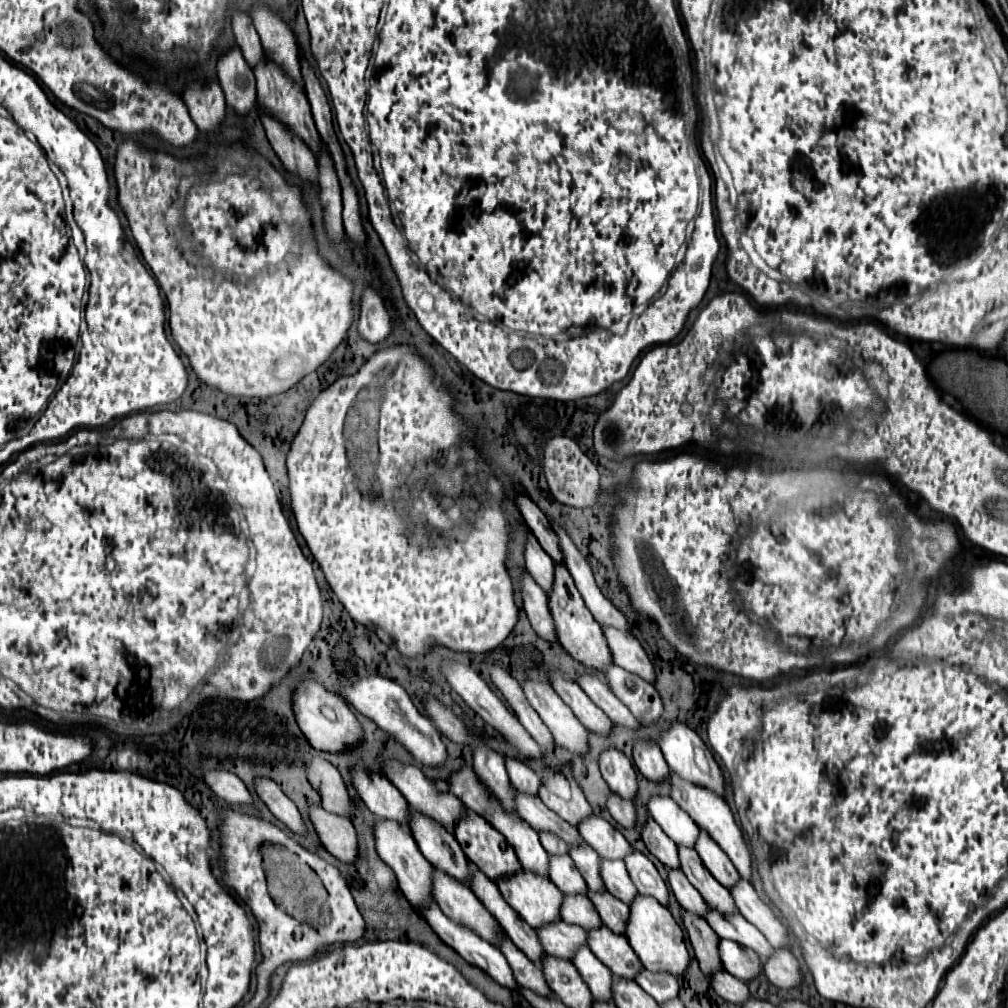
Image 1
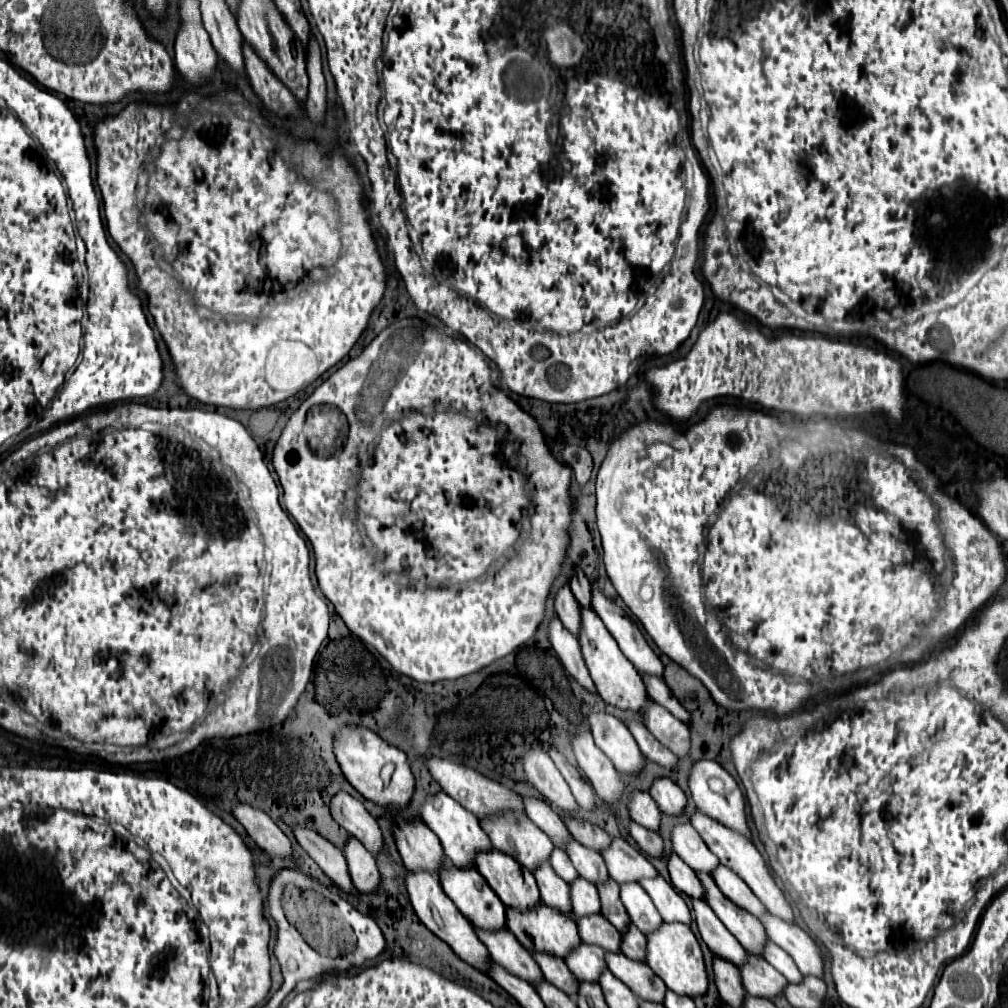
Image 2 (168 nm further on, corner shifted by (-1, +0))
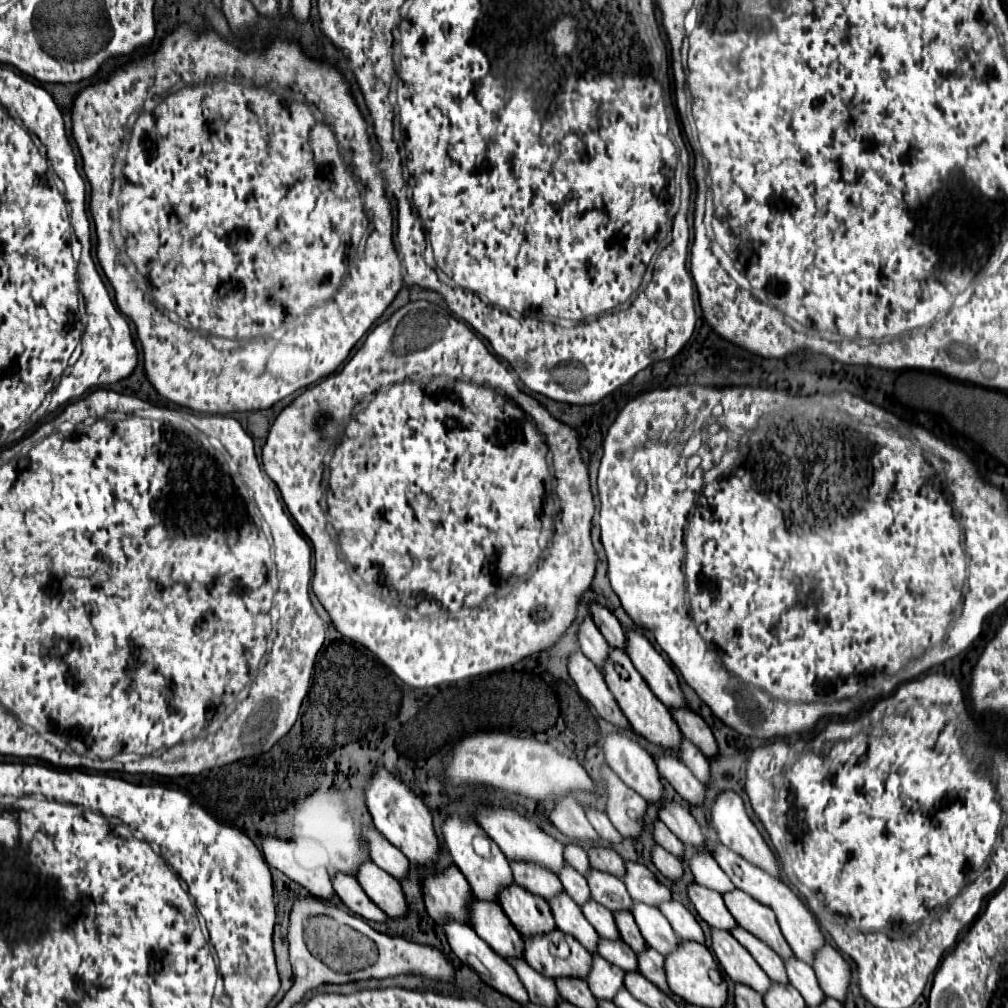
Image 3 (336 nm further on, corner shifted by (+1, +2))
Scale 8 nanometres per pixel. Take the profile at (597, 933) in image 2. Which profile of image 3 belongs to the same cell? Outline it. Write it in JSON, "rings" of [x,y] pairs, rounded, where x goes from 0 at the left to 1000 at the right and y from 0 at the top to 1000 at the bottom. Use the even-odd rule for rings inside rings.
{"rings":[[[596,932],[594,934],[594,947],[600,949],[604,955],[616,959],[622,965],[632,965],[632,947],[628,941],[618,936],[618,934],[604,934]]]}

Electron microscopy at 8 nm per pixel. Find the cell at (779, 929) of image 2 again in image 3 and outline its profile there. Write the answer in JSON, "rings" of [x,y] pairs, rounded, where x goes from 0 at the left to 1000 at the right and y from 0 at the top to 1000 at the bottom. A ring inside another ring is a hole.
{"rings":[[[818,938],[807,955],[807,961],[811,965],[813,977],[818,983],[818,987],[838,995],[842,975],[844,975],[844,959],[840,951],[824,938]]]}

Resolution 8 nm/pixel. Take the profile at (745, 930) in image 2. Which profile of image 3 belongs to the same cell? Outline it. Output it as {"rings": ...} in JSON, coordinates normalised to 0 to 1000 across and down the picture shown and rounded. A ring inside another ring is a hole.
{"rings":[[[729,920],[725,924],[725,928],[747,947],[747,951],[763,967],[765,973],[775,975],[775,977],[783,977],[783,971],[781,971],[781,965],[779,965],[779,955],[763,938],[759,938],[755,932],[745,928],[737,920]]]}

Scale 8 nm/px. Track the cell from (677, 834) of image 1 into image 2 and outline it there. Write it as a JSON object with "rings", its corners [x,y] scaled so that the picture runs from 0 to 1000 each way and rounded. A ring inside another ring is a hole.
{"rings":[[[672,813],[666,820],[666,836],[668,844],[688,862],[688,864],[699,864],[705,866],[711,858],[713,852],[703,844],[703,840],[697,836],[695,828],[686,820],[682,813]]]}

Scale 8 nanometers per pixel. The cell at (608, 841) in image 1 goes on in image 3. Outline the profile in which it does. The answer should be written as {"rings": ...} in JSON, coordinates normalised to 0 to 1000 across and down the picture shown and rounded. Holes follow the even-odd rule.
{"rings":[[[620,854],[620,858],[622,858],[622,866],[618,870],[618,876],[622,878],[622,884],[628,890],[628,894],[654,900],[656,896],[666,892],[666,884],[660,878],[656,878],[640,858],[626,854]]]}

